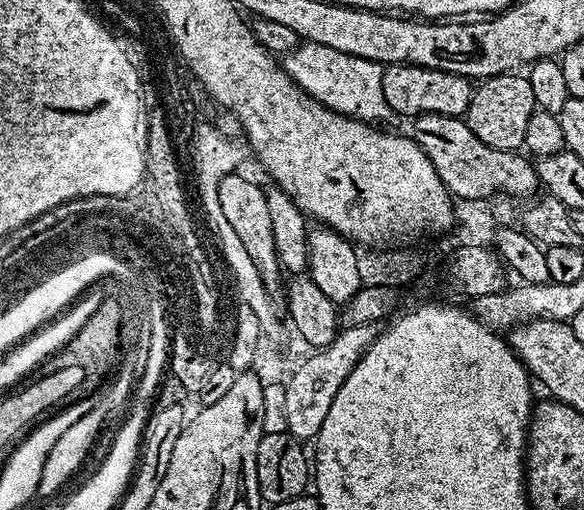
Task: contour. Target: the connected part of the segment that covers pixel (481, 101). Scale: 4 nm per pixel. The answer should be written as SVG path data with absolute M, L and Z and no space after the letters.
M527 74L491 75L488 79L475 84L470 97L466 122L474 133L474 137L490 145L490 149L519 152L524 147L526 125L537 110L534 89L530 89Z

